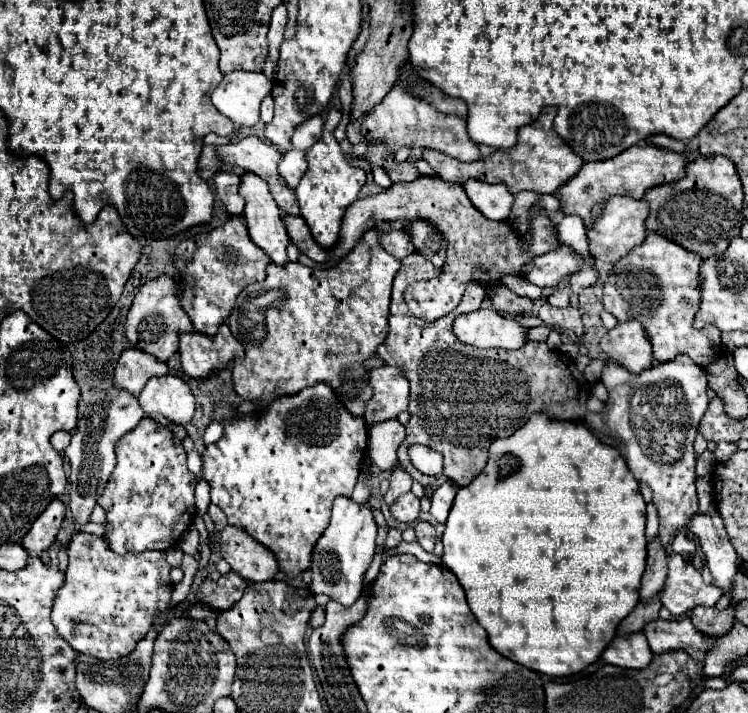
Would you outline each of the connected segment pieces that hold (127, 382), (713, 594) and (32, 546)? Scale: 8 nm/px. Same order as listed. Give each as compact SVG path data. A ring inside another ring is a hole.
M127 348L115 366L113 386L127 390L133 396L139 396L139 392L143 390L149 378L163 376L167 372L169 372L169 366L165 362L159 362L157 358L141 350Z
M667 554L669 574L659 598L673 616L685 616L695 606L713 606L724 594L721 588L703 582L701 572L681 554Z
M53 500L49 508L33 522L31 530L25 534L21 546L29 552L29 556L41 556L55 542L55 536L61 528L65 516L65 504L61 500Z

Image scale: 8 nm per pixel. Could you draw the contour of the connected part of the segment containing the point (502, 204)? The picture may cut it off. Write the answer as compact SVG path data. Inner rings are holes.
M469 180L463 184L469 200L473 206L487 216L489 220L507 220L511 214L511 206L515 200L515 194L509 194L505 184L485 184L479 180Z

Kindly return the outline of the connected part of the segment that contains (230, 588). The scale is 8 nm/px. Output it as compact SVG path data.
M229 572L229 574L221 576L219 582L205 580L199 586L199 592L197 592L195 600L205 602L205 604L213 606L215 610L227 610L237 600L241 600L241 596L245 594L245 588L249 588L249 584L253 584L253 582L237 576L235 572Z

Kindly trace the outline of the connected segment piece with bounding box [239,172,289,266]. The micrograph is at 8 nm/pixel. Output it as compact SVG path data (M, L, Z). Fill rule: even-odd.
M245 172L239 176L241 178L241 196L245 198L245 222L247 222L247 228L249 228L249 236L253 240L253 244L257 244L277 266L283 266L287 264L287 242L289 242L289 234L285 232L285 222L281 218L281 210L279 206L275 204L271 192L269 192L269 186L265 184L265 180L261 180L259 176L251 174L251 172Z

